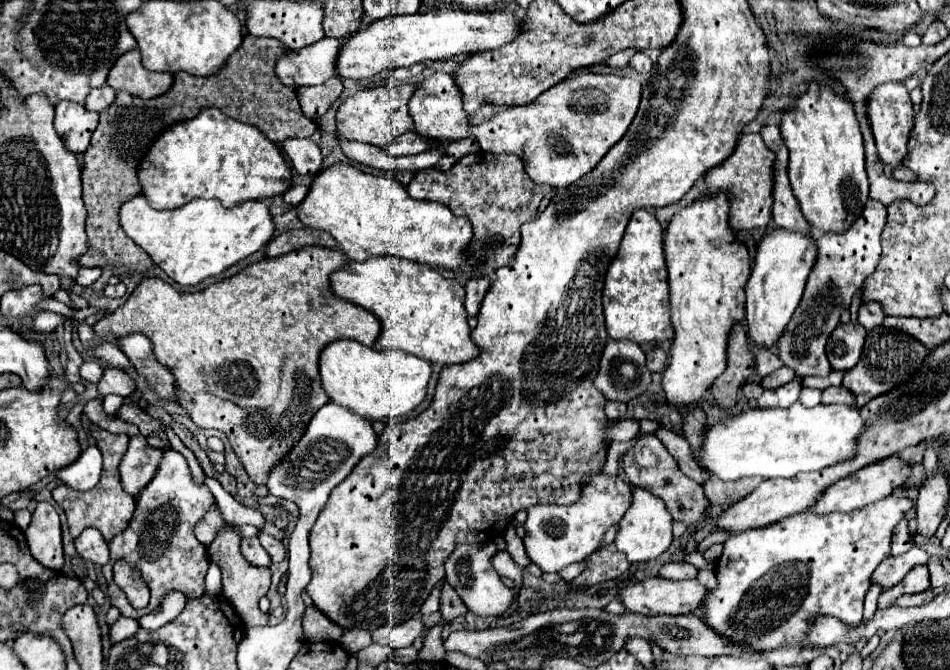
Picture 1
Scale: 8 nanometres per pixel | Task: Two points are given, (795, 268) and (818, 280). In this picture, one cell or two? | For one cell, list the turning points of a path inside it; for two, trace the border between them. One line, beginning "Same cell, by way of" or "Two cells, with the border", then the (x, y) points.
Two cells, with the border (775, 348), (804, 295), (808, 276), (814, 267), (816, 256), (818, 256), (816, 239)

